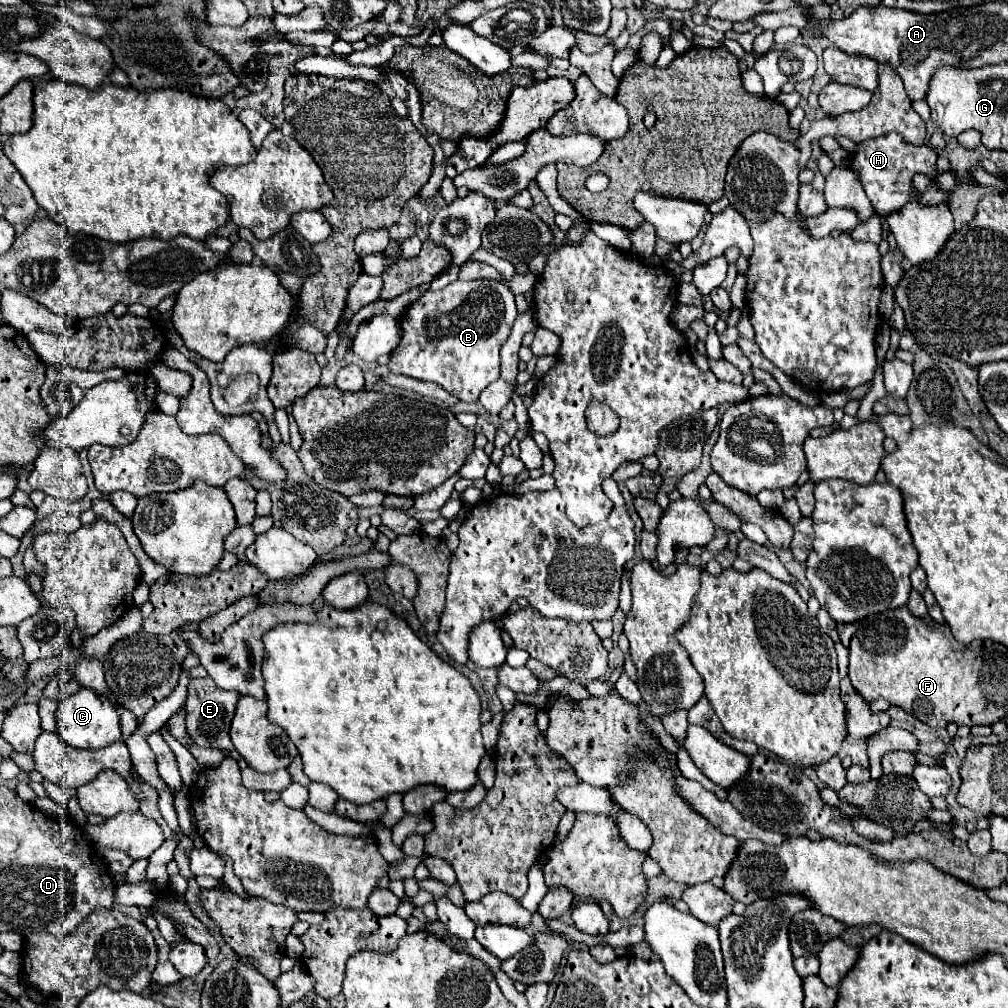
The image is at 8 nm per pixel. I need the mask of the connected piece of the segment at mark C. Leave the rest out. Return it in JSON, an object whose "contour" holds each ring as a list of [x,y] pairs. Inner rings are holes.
{"contour":[[[81,688],[77,694],[63,698],[59,702],[56,716],[57,733],[65,738],[65,742],[77,750],[99,750],[107,748],[115,742],[123,742],[123,734],[119,728],[119,716],[113,708],[113,704],[101,696],[95,694],[89,688]]]}

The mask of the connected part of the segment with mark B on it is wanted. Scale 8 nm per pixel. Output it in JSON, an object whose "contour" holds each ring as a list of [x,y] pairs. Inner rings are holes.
{"contour":[[[455,280],[445,290],[427,290],[401,318],[403,336],[391,354],[389,370],[435,382],[463,402],[477,402],[481,390],[499,378],[499,350],[515,316],[515,294],[501,280]]]}

